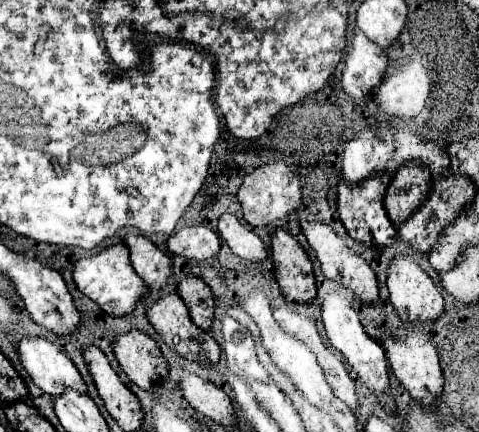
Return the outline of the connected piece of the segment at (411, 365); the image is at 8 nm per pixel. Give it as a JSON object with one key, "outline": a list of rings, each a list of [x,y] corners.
{"outline":[[[413,329],[413,331],[409,331],[409,335],[405,339],[383,339],[381,345],[387,353],[393,375],[401,381],[401,385],[409,391],[409,395],[421,407],[431,407],[443,391],[443,371],[439,367],[437,351],[431,345],[429,337],[425,333],[421,333],[419,329]]]}

